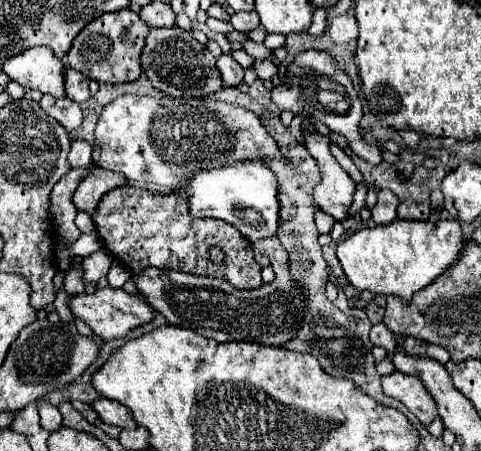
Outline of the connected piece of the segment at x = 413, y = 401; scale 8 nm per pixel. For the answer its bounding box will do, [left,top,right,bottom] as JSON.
[382,370,438,426]

